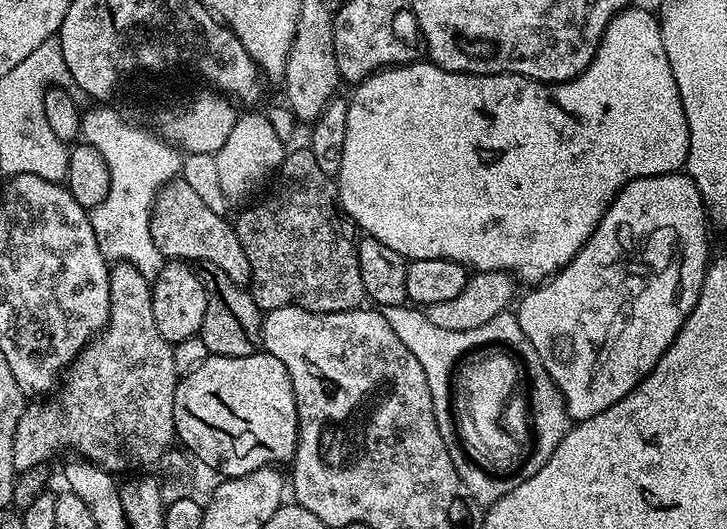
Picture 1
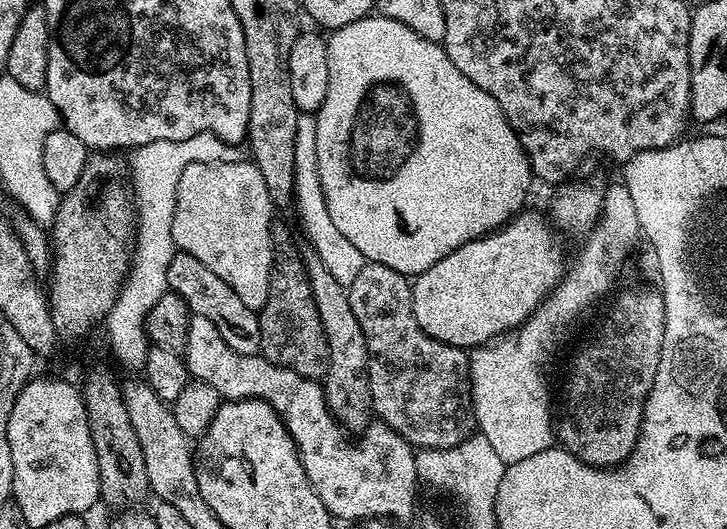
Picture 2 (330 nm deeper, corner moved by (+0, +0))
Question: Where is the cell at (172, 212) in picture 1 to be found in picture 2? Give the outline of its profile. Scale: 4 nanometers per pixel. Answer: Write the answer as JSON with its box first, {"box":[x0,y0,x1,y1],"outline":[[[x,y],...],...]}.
{"box":[166,251,261,356],"outline":[[[177,251],[170,258],[170,266],[166,266],[166,282],[168,291],[181,296],[192,316],[210,318],[210,322],[218,326],[230,350],[238,350],[238,354],[247,356],[257,355],[261,351],[260,317],[257,309],[246,306],[246,302],[242,302],[242,298],[238,298],[238,294],[234,294],[234,290],[230,290],[230,286],[222,282],[222,278],[218,278],[214,270],[210,270],[210,266],[202,266],[198,258]]]}

